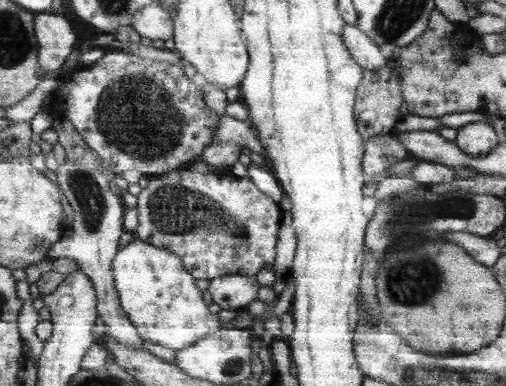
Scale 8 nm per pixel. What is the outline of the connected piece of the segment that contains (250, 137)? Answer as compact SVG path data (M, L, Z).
M223 115L219 120L219 128L217 128L214 136L216 136L216 142L238 142L241 146L259 154L265 160L268 158L248 121L241 122L241 120L234 120L231 116Z

